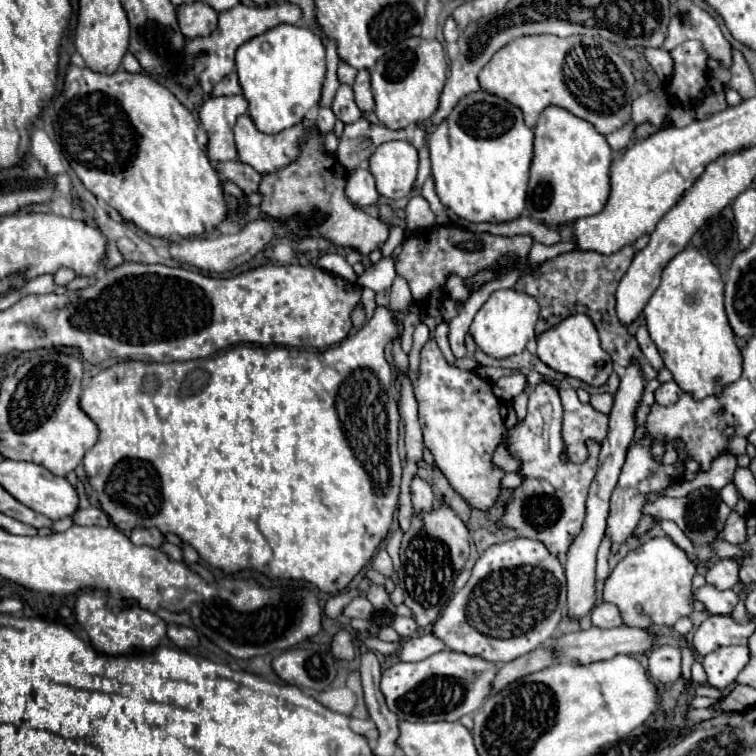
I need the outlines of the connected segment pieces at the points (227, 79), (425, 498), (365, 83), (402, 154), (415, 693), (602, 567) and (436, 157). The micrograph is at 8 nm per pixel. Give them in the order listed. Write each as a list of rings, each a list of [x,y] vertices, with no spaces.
[[[230,72],[228,76],[224,76],[212,90],[212,96],[234,96],[234,94],[242,94],[242,88],[238,84],[238,76],[236,72]]]
[[[412,478],[412,504],[414,504],[414,512],[420,516],[420,512],[432,512],[434,508],[434,494],[432,494],[432,486],[428,482],[424,482],[422,478]]]
[[[360,70],[356,76],[356,82],[352,84],[352,90],[356,94],[356,104],[358,108],[366,114],[368,110],[374,108],[374,98],[372,98],[372,88],[370,88],[370,74],[368,70]]]
[[[384,142],[370,156],[370,172],[382,196],[400,200],[412,192],[418,172],[418,150],[410,142]]]
[[[442,650],[420,662],[398,662],[382,674],[382,692],[388,708],[400,720],[436,722],[460,720],[464,714],[476,712],[492,692],[496,664],[480,660],[480,656],[464,656],[464,652]]]
[[[604,538],[600,548],[598,548],[598,568],[596,568],[596,578],[598,580],[606,580],[608,574],[610,574],[610,568],[608,568],[608,552],[610,552],[610,540]]]
[[[478,90],[464,96],[450,116],[430,134],[428,150],[436,192],[444,206],[470,222],[508,222],[520,216],[527,200],[528,170],[532,162],[534,132],[524,124],[520,108],[500,96]]]

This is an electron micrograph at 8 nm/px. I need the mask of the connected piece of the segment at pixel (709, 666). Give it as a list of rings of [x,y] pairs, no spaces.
[[[720,646],[718,650],[704,656],[702,664],[708,674],[708,684],[724,690],[732,682],[736,682],[736,676],[748,662],[748,648],[746,646]]]

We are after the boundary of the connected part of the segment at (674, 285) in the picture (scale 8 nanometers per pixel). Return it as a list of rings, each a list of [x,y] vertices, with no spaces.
[[[686,248],[668,262],[658,290],[644,306],[644,316],[646,326],[650,318],[648,334],[664,366],[672,372],[674,382],[684,392],[690,392],[694,400],[720,396],[728,384],[740,378],[742,356],[724,312],[724,282],[718,268],[696,248]]]

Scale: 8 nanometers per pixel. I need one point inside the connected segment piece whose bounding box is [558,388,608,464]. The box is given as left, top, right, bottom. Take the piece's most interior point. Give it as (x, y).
(582, 422)

